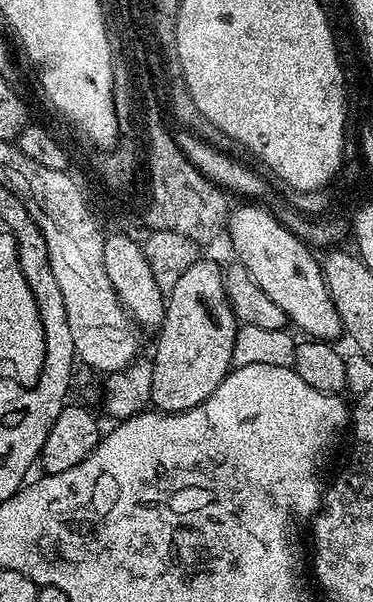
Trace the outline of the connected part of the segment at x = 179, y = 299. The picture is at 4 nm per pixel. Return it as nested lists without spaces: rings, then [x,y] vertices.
[[[205,260],[194,262],[192,268],[176,280],[166,298],[166,315],[157,331],[158,343],[151,361],[153,409],[181,414],[212,396],[232,369],[232,348],[239,325],[226,294],[223,267]]]

